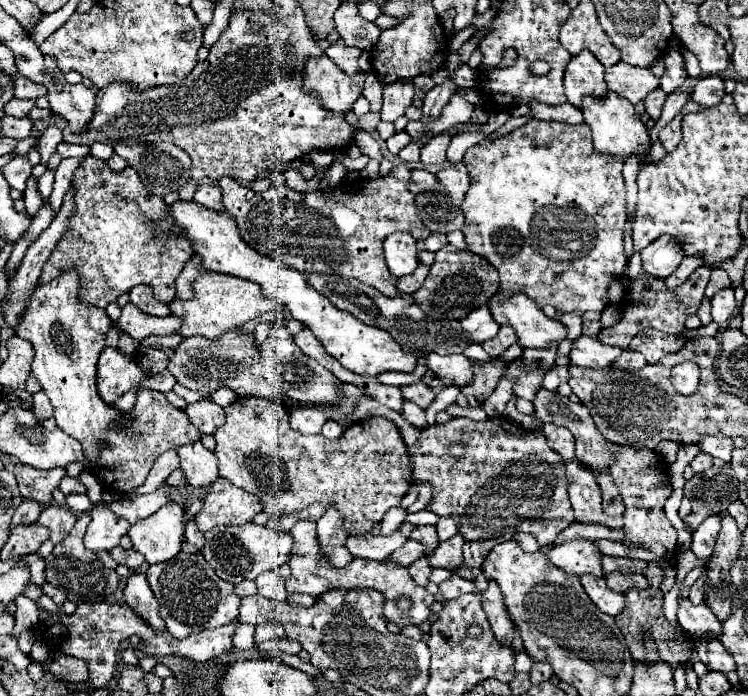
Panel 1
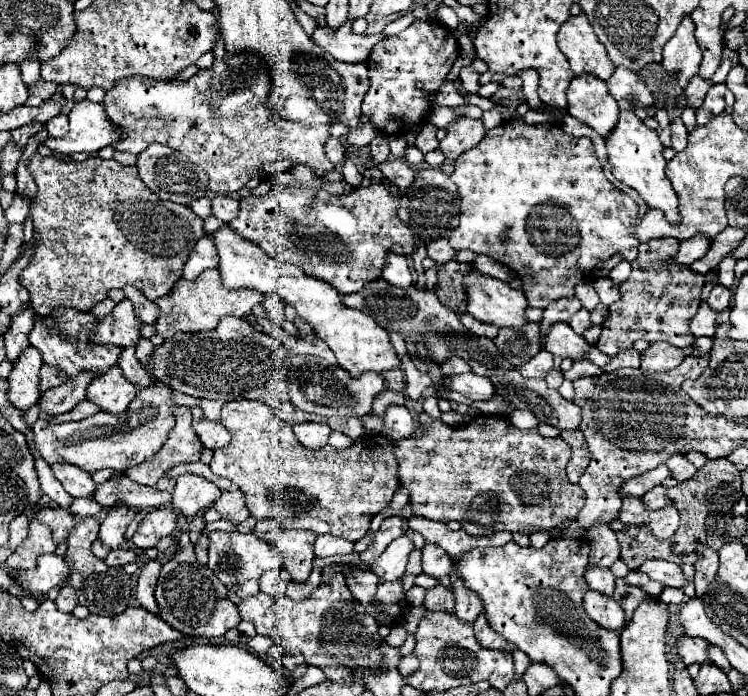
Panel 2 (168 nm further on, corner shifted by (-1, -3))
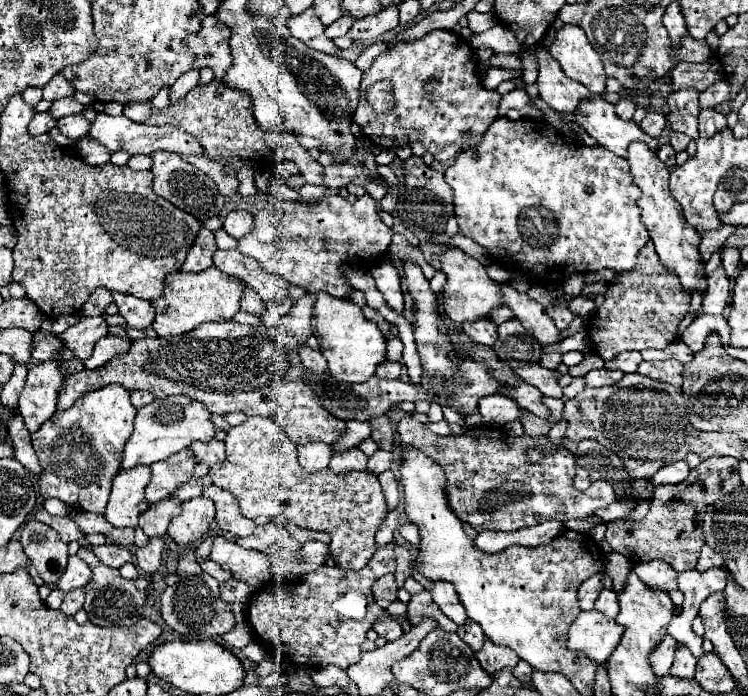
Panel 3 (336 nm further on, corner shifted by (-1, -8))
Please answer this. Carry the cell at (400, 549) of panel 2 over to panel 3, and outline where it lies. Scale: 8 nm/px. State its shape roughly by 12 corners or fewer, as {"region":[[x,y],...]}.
{"region":[[393,574],[373,584],[373,596],[381,608],[397,600]]}

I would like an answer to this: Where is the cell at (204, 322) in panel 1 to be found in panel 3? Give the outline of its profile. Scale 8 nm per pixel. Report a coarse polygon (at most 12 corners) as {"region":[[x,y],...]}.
{"region":[[173,272],[153,300],[159,336],[231,320],[245,284]]}

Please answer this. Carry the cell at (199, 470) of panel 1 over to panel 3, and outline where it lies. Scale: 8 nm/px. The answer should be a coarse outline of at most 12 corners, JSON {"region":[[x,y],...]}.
{"region":[[205,496],[183,502],[167,534],[183,548],[197,546],[215,518]]}

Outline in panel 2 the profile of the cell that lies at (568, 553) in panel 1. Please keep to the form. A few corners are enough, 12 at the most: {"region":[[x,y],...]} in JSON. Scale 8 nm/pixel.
{"region":[[589,565],[585,581],[591,589],[613,595],[615,577],[609,567]]}

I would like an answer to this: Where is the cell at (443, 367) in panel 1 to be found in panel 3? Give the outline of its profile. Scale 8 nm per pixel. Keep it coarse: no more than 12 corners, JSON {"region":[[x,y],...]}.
{"region":[[485,396],[479,412],[485,424],[521,420],[523,408],[509,396]]}

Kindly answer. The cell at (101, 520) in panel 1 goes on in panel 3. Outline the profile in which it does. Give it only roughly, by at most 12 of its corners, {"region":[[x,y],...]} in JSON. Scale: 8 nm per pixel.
{"region":[[151,468],[121,470],[105,508],[117,528],[137,528]]}

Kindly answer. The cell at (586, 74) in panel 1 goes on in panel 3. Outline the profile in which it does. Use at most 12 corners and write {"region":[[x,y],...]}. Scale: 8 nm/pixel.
{"region":[[603,96],[583,100],[575,122],[597,144],[627,158],[635,140],[659,150],[659,140],[615,114]]}

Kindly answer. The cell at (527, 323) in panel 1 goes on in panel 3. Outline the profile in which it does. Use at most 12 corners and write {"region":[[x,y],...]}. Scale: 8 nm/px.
{"region":[[445,244],[443,312],[489,318],[501,286],[461,248]]}

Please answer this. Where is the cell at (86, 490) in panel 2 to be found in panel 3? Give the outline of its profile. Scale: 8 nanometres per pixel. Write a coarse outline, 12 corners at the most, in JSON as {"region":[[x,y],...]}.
{"region":[[87,392],[31,442],[41,496],[103,514],[135,412]]}

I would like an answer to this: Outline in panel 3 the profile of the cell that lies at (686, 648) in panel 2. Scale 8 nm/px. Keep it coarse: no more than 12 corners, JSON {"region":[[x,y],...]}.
{"region":[[665,634],[649,654],[657,676],[665,676],[673,664],[679,642]]}

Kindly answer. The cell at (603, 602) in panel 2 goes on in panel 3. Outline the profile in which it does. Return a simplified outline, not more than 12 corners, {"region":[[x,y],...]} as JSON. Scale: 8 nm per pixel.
{"region":[[581,612],[567,648],[605,664],[623,628],[601,612]]}

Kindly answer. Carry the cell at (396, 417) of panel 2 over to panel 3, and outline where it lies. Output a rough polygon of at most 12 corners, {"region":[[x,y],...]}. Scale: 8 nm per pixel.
{"region":[[387,416],[369,420],[371,438],[381,450],[393,450],[393,428]]}

